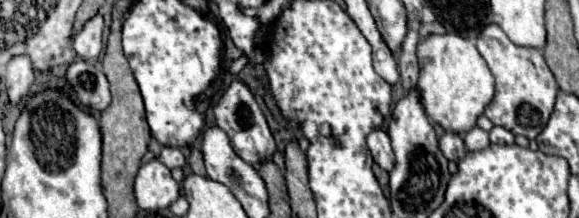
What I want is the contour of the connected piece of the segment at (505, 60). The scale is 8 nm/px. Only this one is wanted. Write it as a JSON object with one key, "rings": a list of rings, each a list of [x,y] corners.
{"rings":[[[490,24],[480,32],[480,36],[476,38],[476,46],[496,78],[496,94],[486,106],[484,116],[488,116],[496,126],[510,130],[514,136],[534,140],[544,130],[558,94],[556,80],[542,52],[536,48],[522,48],[512,44],[510,38],[496,24]]]}

